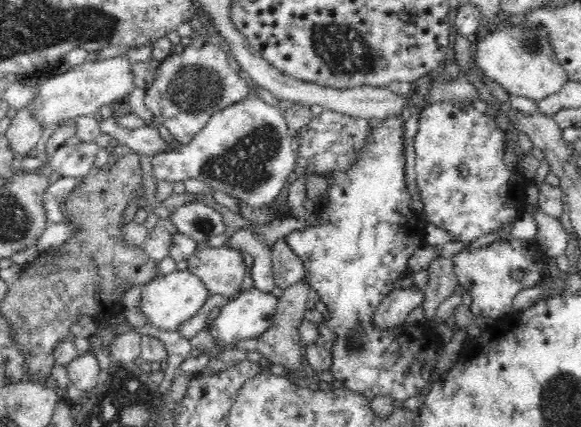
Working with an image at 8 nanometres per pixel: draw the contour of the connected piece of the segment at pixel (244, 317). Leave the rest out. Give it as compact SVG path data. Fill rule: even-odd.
M256 287L239 292L237 297L234 296L221 308L219 315L214 318L210 326L209 333L215 338L216 346L212 350L202 351L197 357L188 358L182 363L180 370L185 373L200 372L224 351L228 344L236 344L240 340L248 340L262 335L272 324L277 302L278 298L272 293L262 292Z

